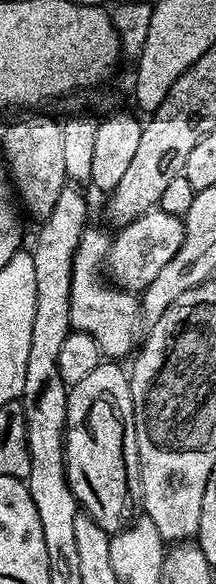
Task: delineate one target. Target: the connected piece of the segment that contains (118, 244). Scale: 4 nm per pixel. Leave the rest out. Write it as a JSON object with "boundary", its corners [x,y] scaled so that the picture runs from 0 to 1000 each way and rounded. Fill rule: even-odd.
{"boundary":[[[718,356],[644,370],[620,380],[569,385],[542,397],[551,401],[523,406],[500,432],[495,461],[514,471],[528,469],[519,476],[542,491],[644,503],[713,483],[736,464],[819,435],[843,421],[852,382],[838,372]]]}

